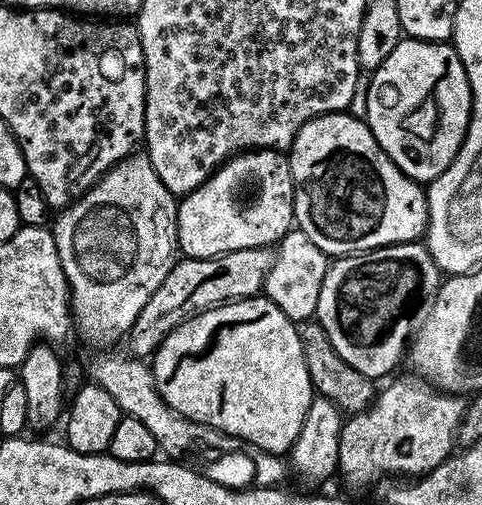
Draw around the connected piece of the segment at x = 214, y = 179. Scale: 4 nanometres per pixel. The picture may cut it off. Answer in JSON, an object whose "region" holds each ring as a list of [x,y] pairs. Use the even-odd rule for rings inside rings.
{"region":[[[242,151],[225,160],[199,189],[177,204],[177,245],[182,256],[210,259],[228,251],[269,247],[294,226],[293,178],[282,152]]]}

